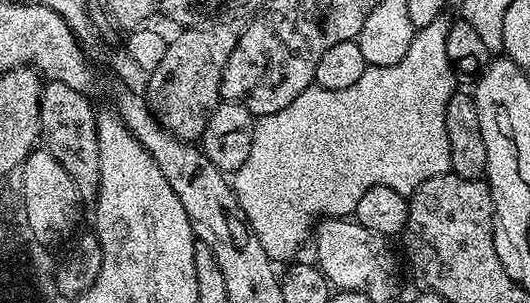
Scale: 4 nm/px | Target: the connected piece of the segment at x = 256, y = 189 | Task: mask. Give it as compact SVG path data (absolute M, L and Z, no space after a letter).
M446 16L438 17L433 19L433 23L429 23L429 27L418 30L405 59L401 59L401 63L393 63L389 67L370 66L365 71L365 75L361 75L361 79L357 79L357 83L353 83L353 87L345 87L345 91L329 91L318 87L306 89L301 91L301 95L297 95L297 99L293 99L293 103L289 103L289 107L281 107L281 111L270 113L256 120L253 131L253 147L249 147L249 159L245 159L245 163L233 175L233 188L239 200L239 206L243 208L243 216L246 217L251 230L257 235L257 243L261 243L261 247L265 247L265 255L269 255L272 261L276 263L290 262L294 258L291 256L306 243L307 236L309 238L312 236L320 219L350 218L354 214L361 195L365 195L365 191L378 185L384 185L393 187L393 191L398 193L410 195L415 192L417 187L421 187L421 183L439 177L450 170L451 152L449 151L449 135L445 131L445 107L452 95L457 92L457 85L455 85L457 74L451 68L447 50L447 37L451 34L452 27L452 22L447 20Z

